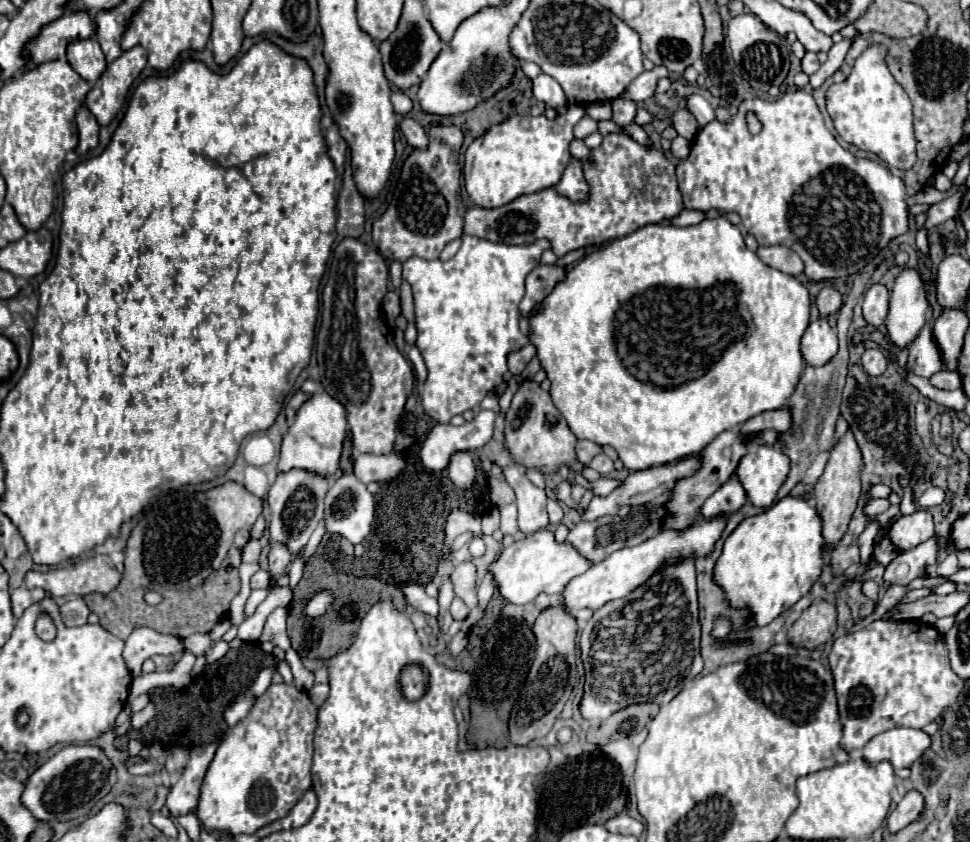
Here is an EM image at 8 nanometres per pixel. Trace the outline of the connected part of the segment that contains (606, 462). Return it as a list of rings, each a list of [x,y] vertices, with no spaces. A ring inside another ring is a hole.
[[[598,454],[598,456],[590,462],[590,468],[596,470],[596,472],[600,472],[602,476],[606,476],[606,474],[610,474],[610,472],[614,470],[614,462],[612,462],[606,454]]]

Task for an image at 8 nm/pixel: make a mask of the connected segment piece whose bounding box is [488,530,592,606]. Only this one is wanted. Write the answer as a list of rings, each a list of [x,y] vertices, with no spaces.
[[[540,530],[532,536],[524,536],[518,542],[508,544],[496,560],[488,564],[488,572],[494,576],[494,588],[502,594],[508,604],[530,604],[538,594],[560,594],[568,580],[586,572],[592,564],[584,560],[574,548],[568,544],[558,544],[554,534],[548,530]]]

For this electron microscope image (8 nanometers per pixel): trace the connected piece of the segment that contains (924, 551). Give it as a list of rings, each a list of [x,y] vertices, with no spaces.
[[[936,538],[908,550],[908,552],[900,552],[888,566],[884,572],[884,582],[886,584],[902,584],[908,586],[914,578],[922,576],[928,564],[936,562]]]

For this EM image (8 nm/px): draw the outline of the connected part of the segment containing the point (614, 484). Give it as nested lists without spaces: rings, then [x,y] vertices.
[[[600,478],[600,480],[594,482],[592,492],[594,492],[596,496],[606,496],[606,494],[610,494],[614,488],[618,488],[618,486],[622,486],[620,480],[614,480],[614,478]]]

